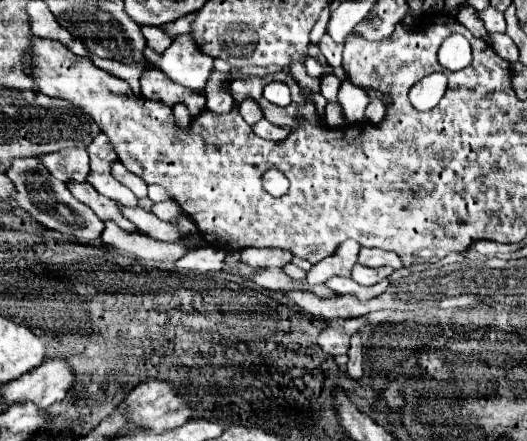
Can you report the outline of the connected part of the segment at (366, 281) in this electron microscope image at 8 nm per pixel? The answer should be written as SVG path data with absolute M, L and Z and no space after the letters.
M356 264L354 270L352 270L352 278L354 278L358 284L362 284L362 286L374 286L374 284L378 284L380 280L388 278L392 272L394 272L394 270L388 268L388 266L386 266L386 268L366 268L366 266Z

